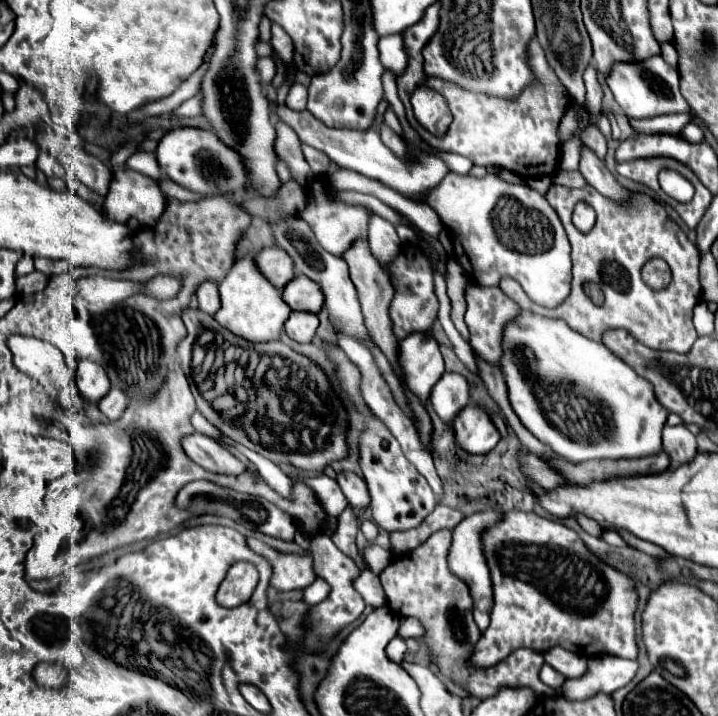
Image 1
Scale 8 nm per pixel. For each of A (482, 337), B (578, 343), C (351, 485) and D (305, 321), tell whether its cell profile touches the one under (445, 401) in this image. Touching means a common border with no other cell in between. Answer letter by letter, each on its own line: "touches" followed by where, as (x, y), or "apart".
A: apart
B: apart
C: apart
D: apart

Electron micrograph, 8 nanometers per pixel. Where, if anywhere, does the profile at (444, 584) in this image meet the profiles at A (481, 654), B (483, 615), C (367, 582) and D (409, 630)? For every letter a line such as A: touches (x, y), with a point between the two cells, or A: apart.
A: touches (502, 658)
B: touches (462, 581)
C: touches (382, 590)
D: touches (418, 621)

